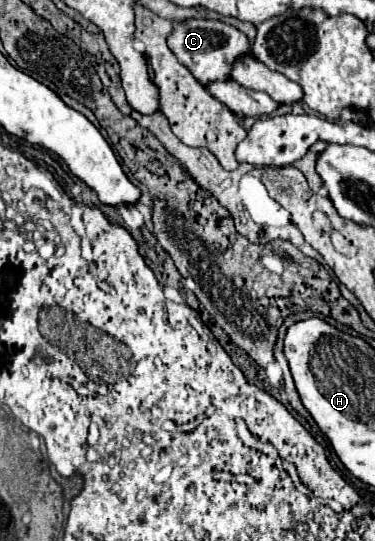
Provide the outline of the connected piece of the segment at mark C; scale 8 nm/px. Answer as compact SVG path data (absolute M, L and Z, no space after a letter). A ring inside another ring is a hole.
M191 18L179 22L169 38L167 44L171 52L177 56L177 60L189 68L189 72L201 82L213 82L213 80L227 80L231 72L231 62L235 60L235 54L249 54L249 42L243 32L237 28L221 22L221 20L205 20L205 18Z

